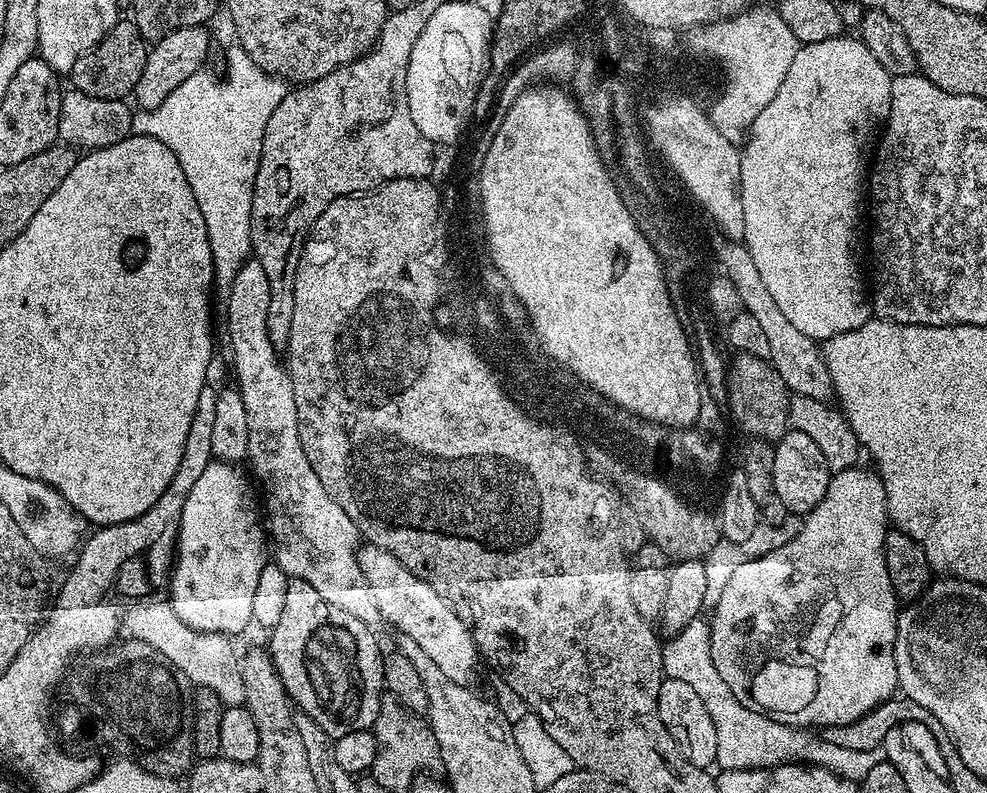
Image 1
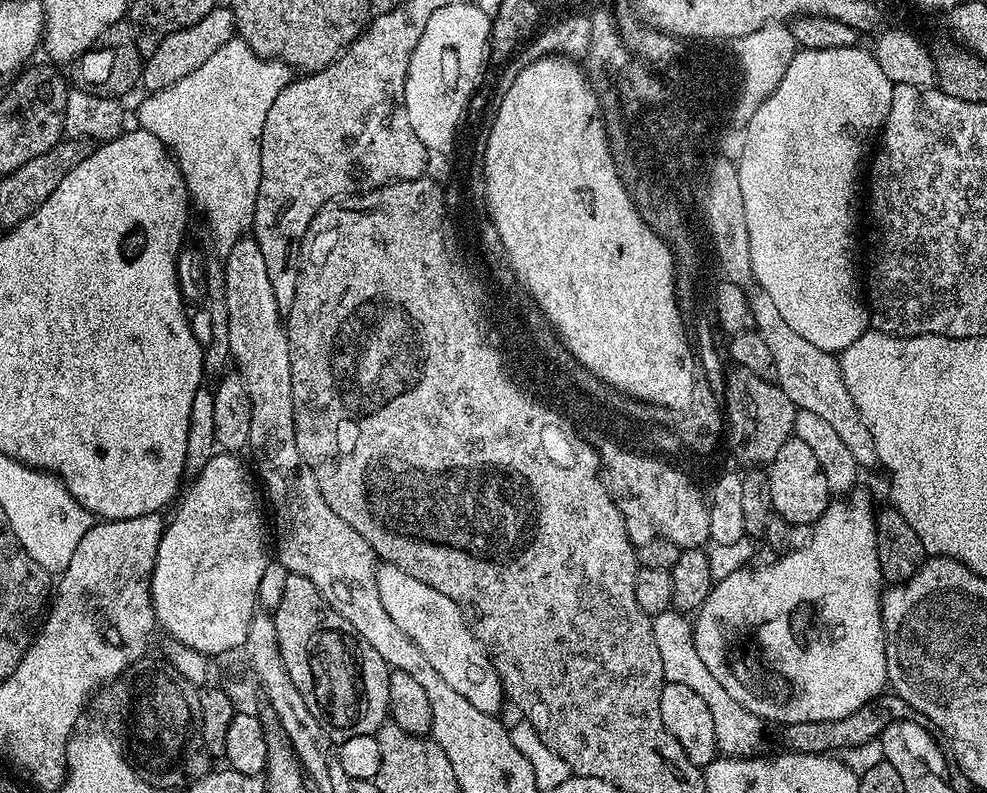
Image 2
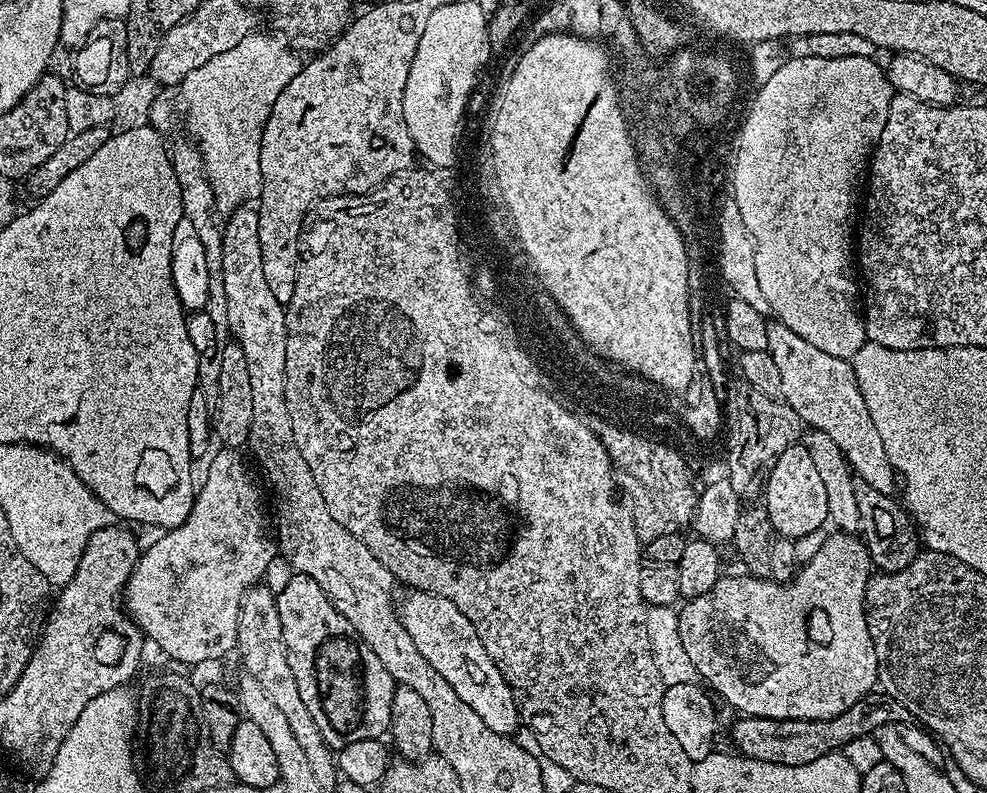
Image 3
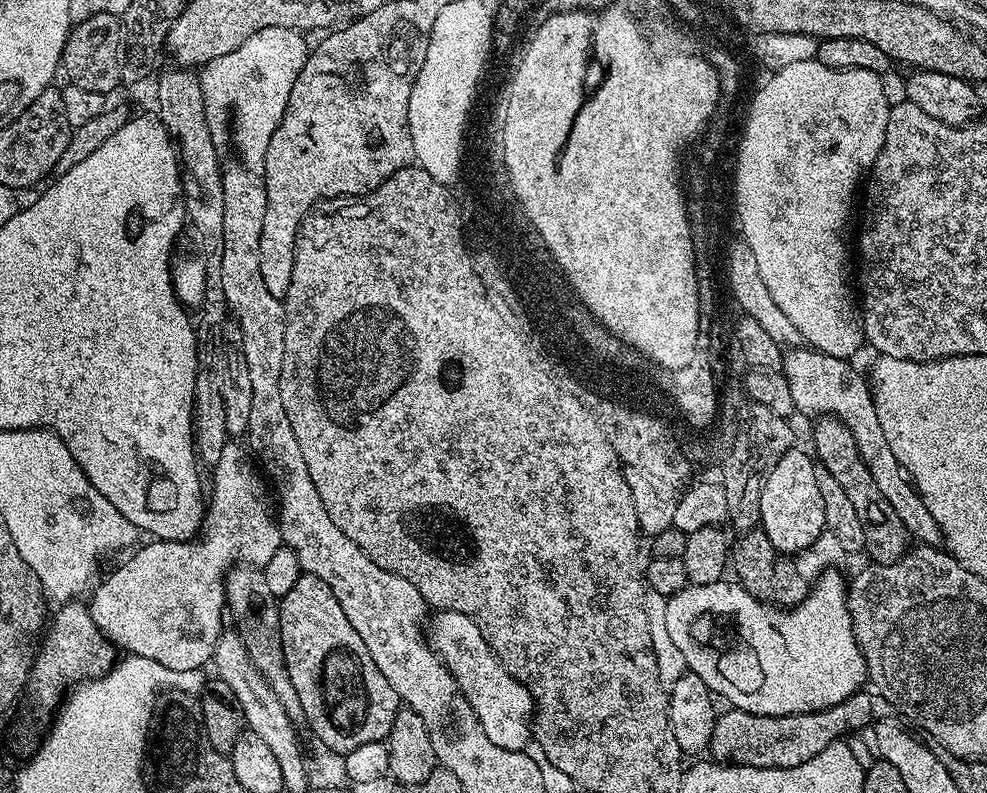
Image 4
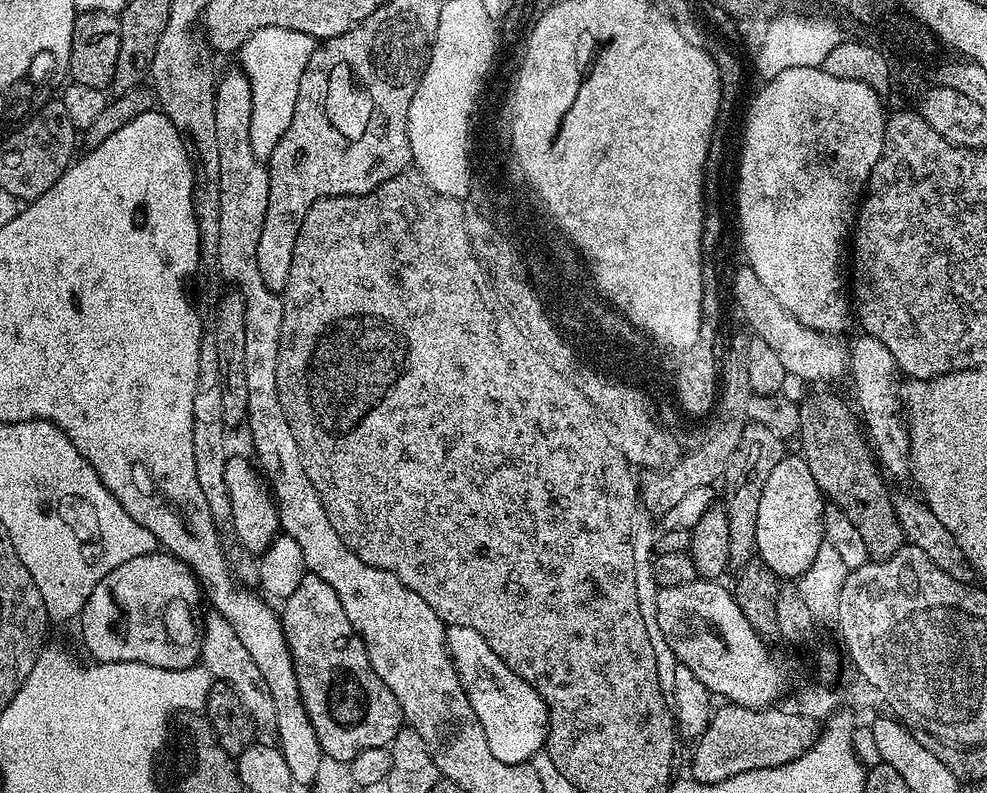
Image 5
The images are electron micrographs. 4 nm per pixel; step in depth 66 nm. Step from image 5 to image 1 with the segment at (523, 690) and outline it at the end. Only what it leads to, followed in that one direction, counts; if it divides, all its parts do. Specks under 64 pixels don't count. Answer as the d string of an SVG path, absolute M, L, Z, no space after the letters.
M365 543L359 549L362 574L366 574L366 582L370 586L370 594L374 594L374 602L380 611L380 620L383 623L393 624L401 633L401 637L418 642L422 650L426 650L434 666L450 678L450 682L471 685L476 676L476 660L478 653L476 644L472 641L472 631L458 618L452 605L434 590L422 578L410 574L394 554L382 550L378 546Z

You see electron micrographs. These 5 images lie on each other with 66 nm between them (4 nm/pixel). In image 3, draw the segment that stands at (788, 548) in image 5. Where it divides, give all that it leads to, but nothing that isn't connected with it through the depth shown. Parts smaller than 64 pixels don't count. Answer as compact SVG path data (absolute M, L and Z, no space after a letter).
M803 442L791 444L778 454L778 462L774 462L774 470L770 470L762 489L762 507L769 512L773 533L793 541L829 523L826 490Z

